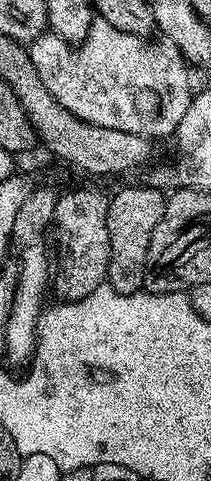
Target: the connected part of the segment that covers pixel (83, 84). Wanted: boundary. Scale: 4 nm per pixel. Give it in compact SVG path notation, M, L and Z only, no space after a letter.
M96 16L85 38L77 46L72 47L55 32L46 31L30 42L28 50L29 58L43 85L61 106L67 107L81 121L113 131L158 139L157 137L172 136L176 132L195 93L194 90L191 91L190 66L179 49L168 38L153 40L121 31L107 20Z

